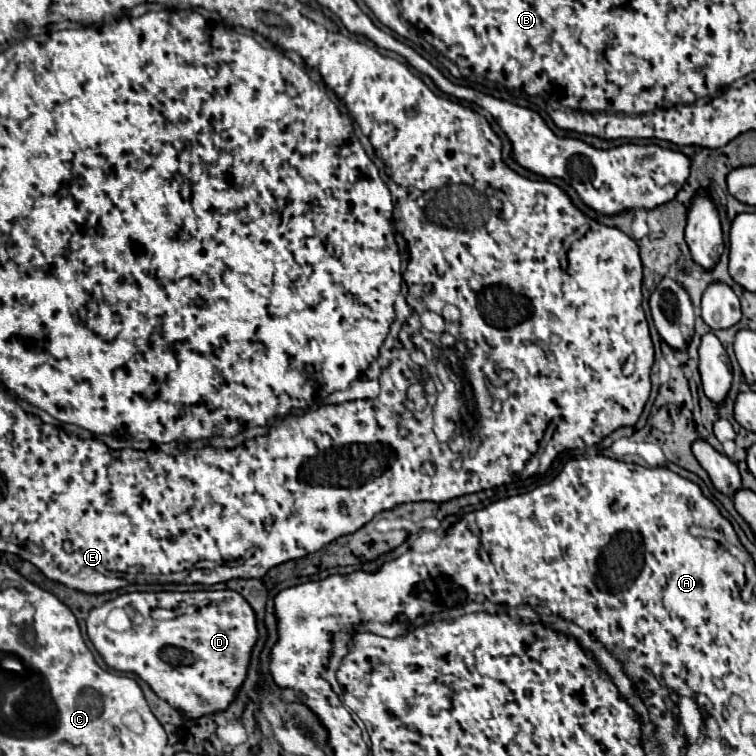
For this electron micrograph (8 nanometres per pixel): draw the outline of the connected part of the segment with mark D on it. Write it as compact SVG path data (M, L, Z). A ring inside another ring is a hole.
M231 589L185 593L135 591L91 609L87 635L109 667L139 675L161 699L193 719L223 711L233 701L247 673L257 627L249 603ZM115 607L143 615L143 623L133 625L125 633L107 629L105 617Z

